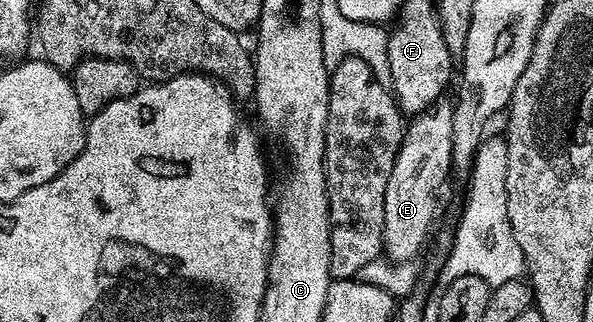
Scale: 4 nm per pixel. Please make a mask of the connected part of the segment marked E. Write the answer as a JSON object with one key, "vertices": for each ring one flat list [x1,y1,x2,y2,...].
{"vertices":[[439,100,422,113,413,115,405,127,398,155,394,157,392,176,388,176,388,188,384,192,382,248,387,259,415,259,430,232,430,224,438,210,434,193,452,174,453,116,453,105]]}

